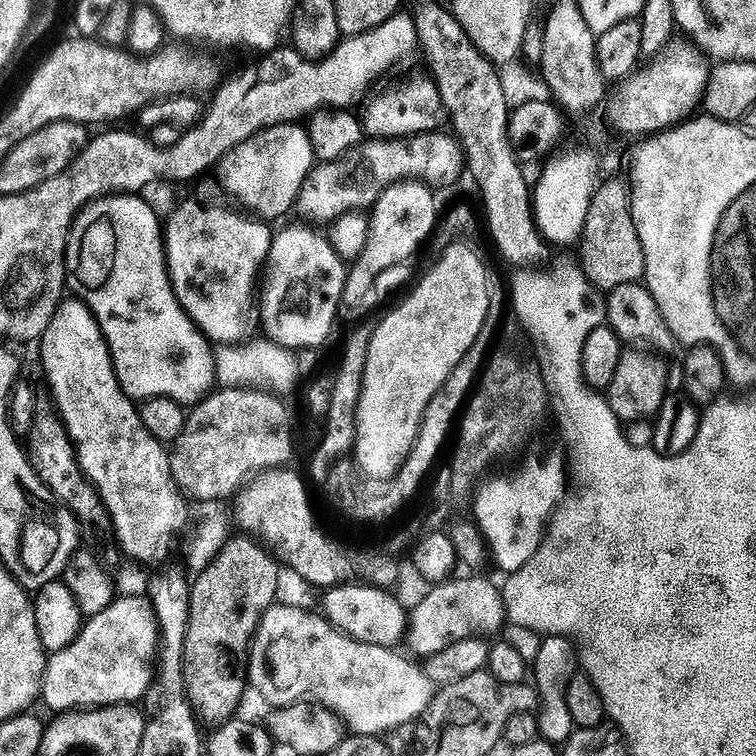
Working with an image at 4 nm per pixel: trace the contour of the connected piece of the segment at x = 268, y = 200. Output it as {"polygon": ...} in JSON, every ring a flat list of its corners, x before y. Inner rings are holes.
{"polygon":[[299,123,276,125,252,136,227,153,217,165,216,173,225,192,240,202,243,209,268,222,293,211,306,178,317,163,307,129]]}

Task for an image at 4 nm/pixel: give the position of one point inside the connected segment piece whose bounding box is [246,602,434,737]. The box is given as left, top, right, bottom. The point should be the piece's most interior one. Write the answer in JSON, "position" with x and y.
{"position":[294,654]}

